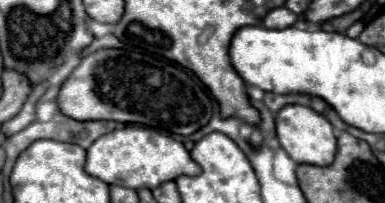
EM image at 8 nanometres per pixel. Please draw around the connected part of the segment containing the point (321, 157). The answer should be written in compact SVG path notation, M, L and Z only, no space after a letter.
M284 106L278 114L276 114L276 134L278 134L278 142L280 146L288 152L288 156L298 162L298 164L316 164L316 166L328 166L334 160L336 154L336 136L334 136L334 128L332 124L320 116L318 112L314 112L308 106Z

